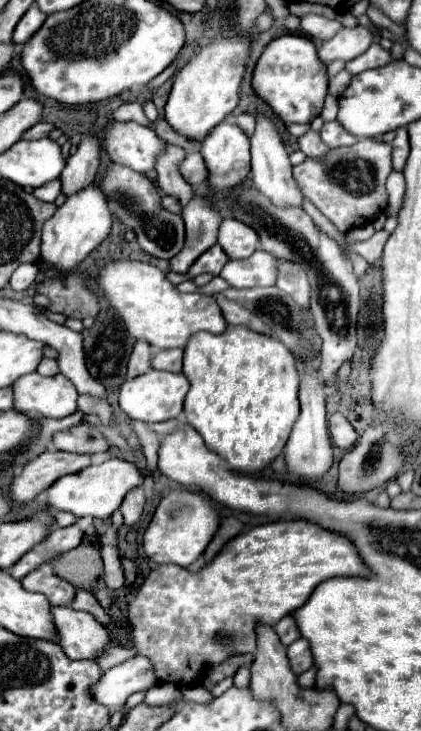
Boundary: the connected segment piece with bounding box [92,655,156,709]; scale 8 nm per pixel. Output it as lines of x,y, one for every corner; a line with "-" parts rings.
138,655
104,671
104,677
92,687
92,693
98,703
118,709
124,707
132,693
148,691
154,685
156,673
152,673
152,661

